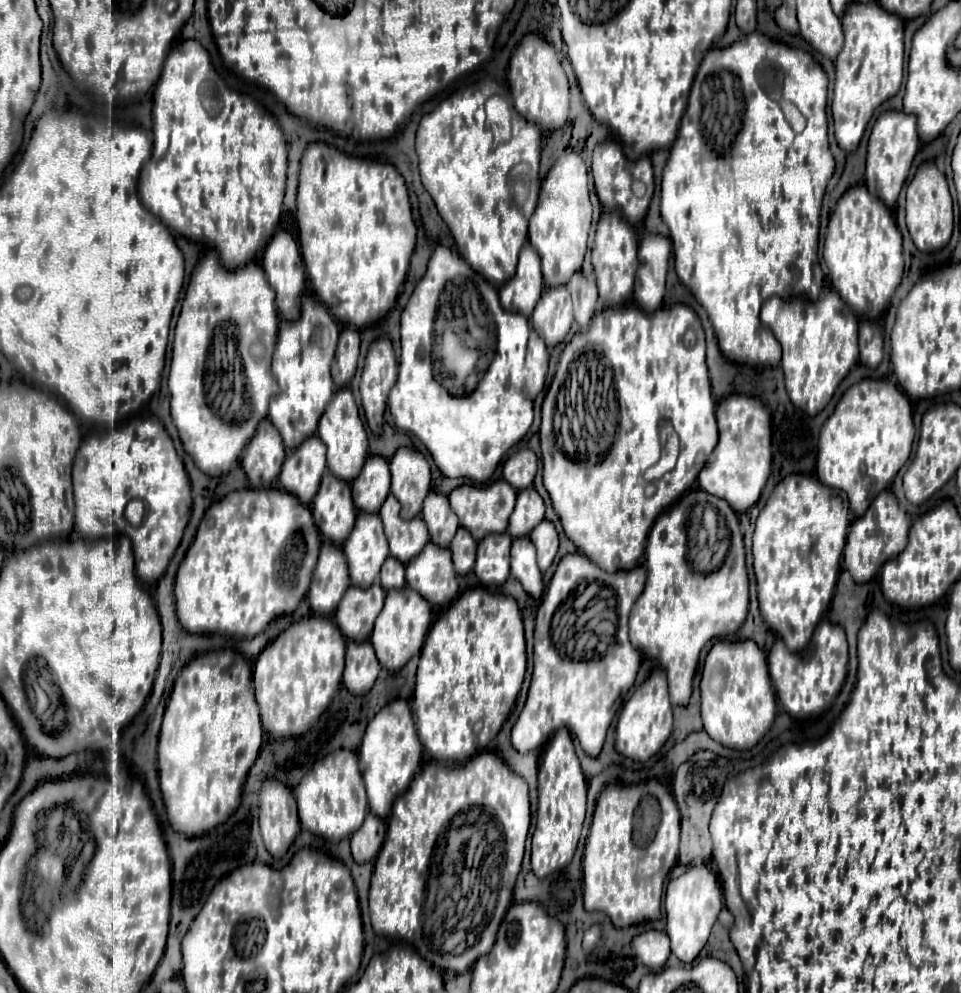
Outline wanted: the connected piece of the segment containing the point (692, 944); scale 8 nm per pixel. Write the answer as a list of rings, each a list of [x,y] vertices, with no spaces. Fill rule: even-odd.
[[[696,864],[690,866],[682,876],[672,878],[666,886],[664,908],[666,908],[666,934],[670,938],[672,952],[676,954],[678,960],[688,964],[700,954],[700,950],[708,942],[716,916],[724,908],[722,886],[718,882],[716,872],[708,864]]]

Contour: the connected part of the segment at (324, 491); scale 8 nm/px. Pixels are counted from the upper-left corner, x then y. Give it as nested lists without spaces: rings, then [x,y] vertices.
[[[326,472],[312,502],[312,514],[320,534],[340,546],[354,526],[356,512],[348,482]]]

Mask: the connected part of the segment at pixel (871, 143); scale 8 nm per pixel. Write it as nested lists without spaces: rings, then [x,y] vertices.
[[[888,110],[878,116],[870,140],[868,140],[868,158],[866,158],[866,184],[868,188],[878,192],[878,198],[886,206],[894,206],[898,194],[906,182],[910,164],[918,152],[918,130],[916,130],[916,116],[908,116],[900,110]]]

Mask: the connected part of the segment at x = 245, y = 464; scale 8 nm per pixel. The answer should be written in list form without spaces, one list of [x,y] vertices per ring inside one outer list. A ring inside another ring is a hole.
[[[268,418],[260,422],[256,434],[250,438],[242,454],[242,468],[254,488],[270,488],[280,474],[286,448],[280,438],[280,432],[272,426]]]

